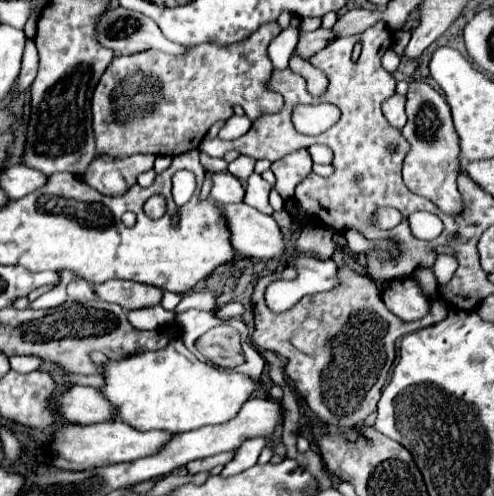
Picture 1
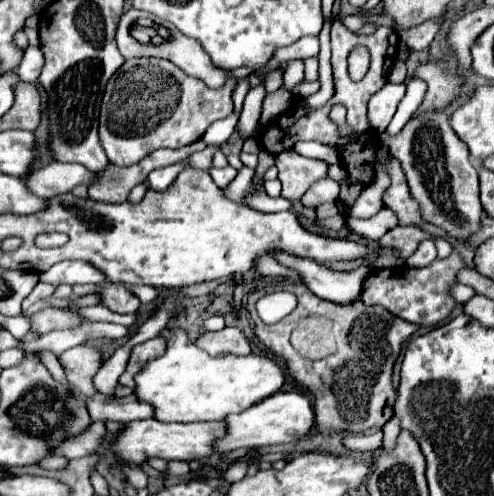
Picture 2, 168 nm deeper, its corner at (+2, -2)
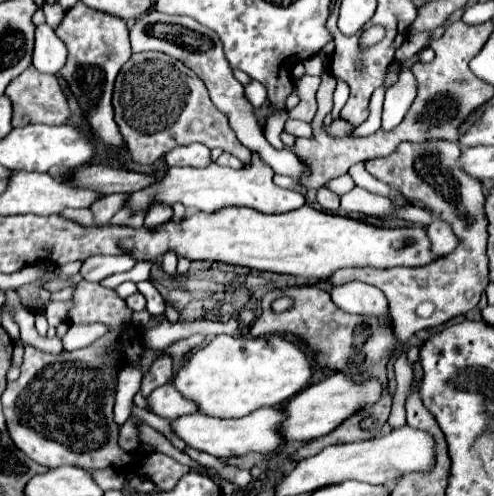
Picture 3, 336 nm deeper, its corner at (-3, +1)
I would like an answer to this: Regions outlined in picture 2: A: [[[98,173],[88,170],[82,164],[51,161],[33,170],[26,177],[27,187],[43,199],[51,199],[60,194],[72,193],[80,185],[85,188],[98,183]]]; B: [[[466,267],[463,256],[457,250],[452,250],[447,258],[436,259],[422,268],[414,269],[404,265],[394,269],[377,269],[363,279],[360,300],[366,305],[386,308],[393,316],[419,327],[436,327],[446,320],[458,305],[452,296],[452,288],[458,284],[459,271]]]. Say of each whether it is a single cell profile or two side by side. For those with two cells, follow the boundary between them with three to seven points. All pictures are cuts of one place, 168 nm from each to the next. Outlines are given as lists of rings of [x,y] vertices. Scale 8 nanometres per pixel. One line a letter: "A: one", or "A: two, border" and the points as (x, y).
A: one
B: one

